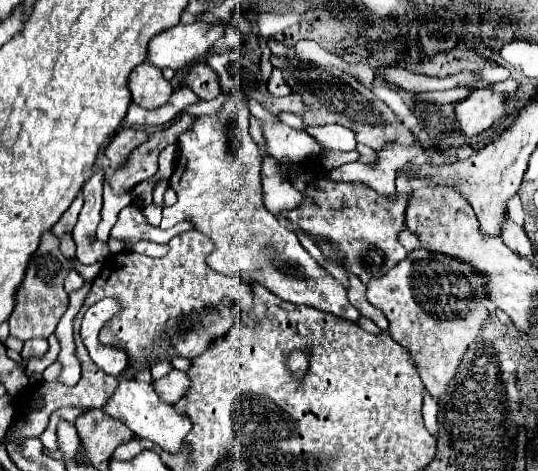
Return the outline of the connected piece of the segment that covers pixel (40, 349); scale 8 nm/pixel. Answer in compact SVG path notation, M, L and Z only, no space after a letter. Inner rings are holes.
M45 339L27 340L24 342L24 349L22 350L23 365L27 365L27 361L31 357L40 357L47 352L49 344Z

